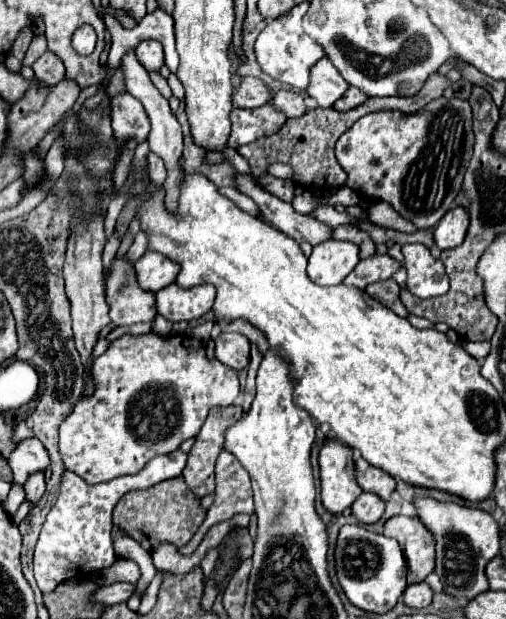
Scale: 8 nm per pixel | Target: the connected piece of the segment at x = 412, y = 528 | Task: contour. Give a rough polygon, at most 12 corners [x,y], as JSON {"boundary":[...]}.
{"boundary":[[390,518],[384,536],[398,540],[408,584],[434,570],[434,538],[418,518]]}

